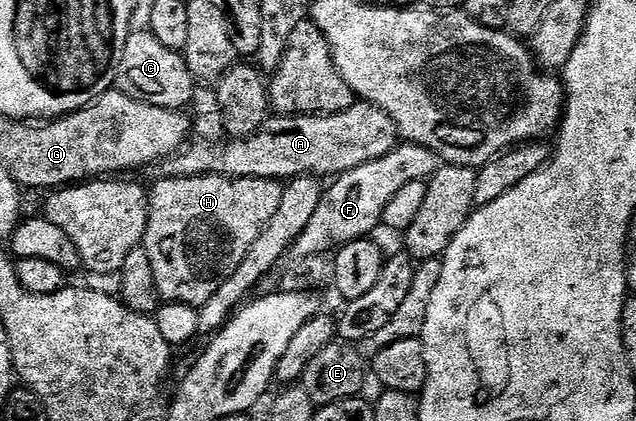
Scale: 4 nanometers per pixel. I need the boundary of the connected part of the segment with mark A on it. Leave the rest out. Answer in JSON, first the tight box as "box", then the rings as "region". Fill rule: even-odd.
{"box":[160,102,399,179],"region":[[[354,102],[351,109],[334,115],[277,115],[265,120],[247,139],[230,138],[220,145],[190,142],[160,164],[166,179],[193,179],[196,175],[224,175],[230,179],[338,177],[357,166],[383,157],[399,143],[397,126],[374,103]]]}

